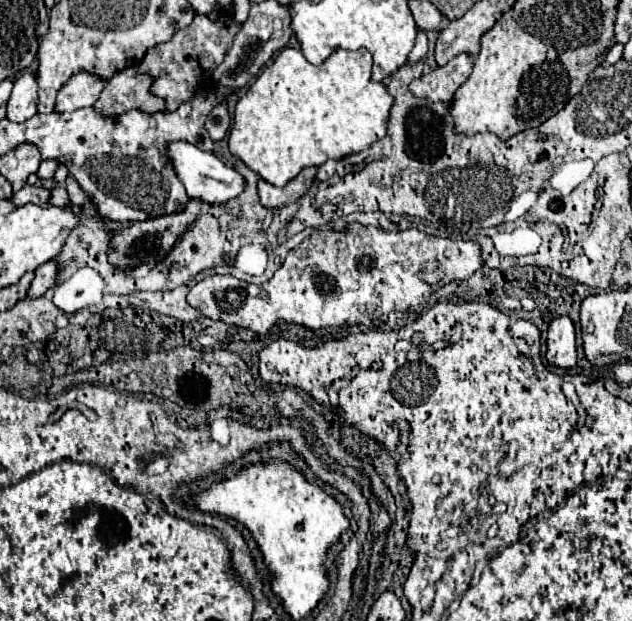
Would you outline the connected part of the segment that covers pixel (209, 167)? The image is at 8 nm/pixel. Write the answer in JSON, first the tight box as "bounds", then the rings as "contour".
{"bounds":[167,141,245,205],"contour":[[[177,141],[177,143],[171,143],[167,147],[167,155],[173,161],[175,171],[181,177],[181,181],[185,183],[187,195],[191,199],[201,199],[203,203],[209,203],[209,205],[223,205],[229,199],[235,199],[235,197],[239,197],[245,191],[245,179],[241,177],[241,173],[235,171],[233,167],[225,165],[213,153],[201,151],[195,145],[191,145],[191,143]]]}

